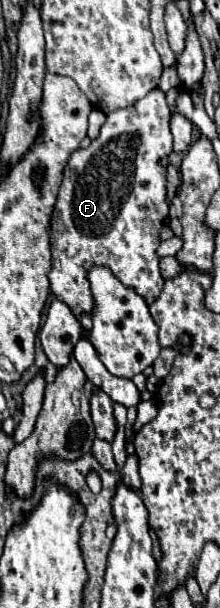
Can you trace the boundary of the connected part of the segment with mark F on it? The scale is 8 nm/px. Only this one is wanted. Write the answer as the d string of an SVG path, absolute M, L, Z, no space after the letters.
M153 89L143 99L139 99L135 105L107 113L107 121L101 127L99 137L93 139L87 149L77 149L75 153L71 153L71 161L67 163L67 173L63 173L63 185L59 187L59 197L57 197L57 203L55 203L55 213L51 217L51 255L53 255L53 267L51 267L51 273L49 273L49 281L51 281L51 293L59 301L63 301L75 313L77 319L81 319L83 313L87 313L87 315L93 313L95 301L91 301L91 287L89 287L89 279L87 279L87 269L93 269L95 265L103 265L103 267L111 269L115 273L115 277L119 277L119 281L123 281L123 285L127 285L129 289L135 289L135 293L139 293L147 301L147 305L151 305L151 301L155 301L155 297L159 297L159 293L163 291L165 279L159 273L161 257L157 255L157 247L161 245L159 233L161 233L163 221L169 217L169 203L167 203L167 159L173 153L173 135L169 131L169 119L171 119L171 111L167 107L165 93L159 91L159 89Z

